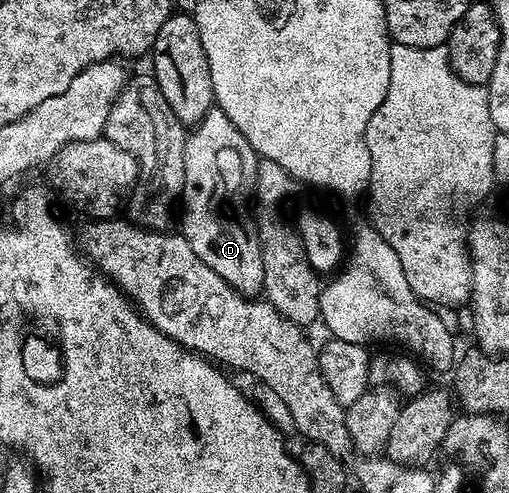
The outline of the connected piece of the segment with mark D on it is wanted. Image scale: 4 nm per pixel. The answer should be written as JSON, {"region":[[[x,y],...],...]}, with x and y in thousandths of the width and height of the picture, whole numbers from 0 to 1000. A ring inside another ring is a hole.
{"region":[[[418,219],[361,284],[361,389],[350,467],[397,527],[470,596],[503,600],[519,586],[519,529],[503,452],[491,432],[507,314],[460,260],[444,227]]]}

